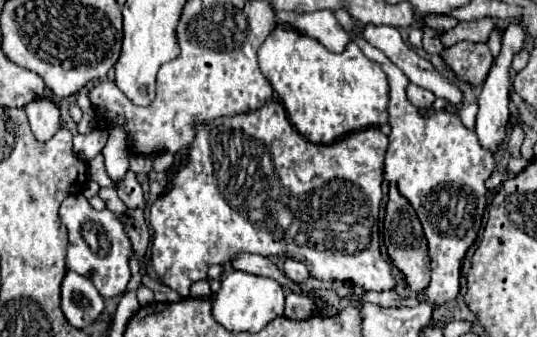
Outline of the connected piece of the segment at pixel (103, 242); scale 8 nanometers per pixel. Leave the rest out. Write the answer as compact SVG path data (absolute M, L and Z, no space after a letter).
M70 195L60 205L60 219L68 229L66 267L88 277L102 297L122 295L130 281L128 259L132 255L132 245L130 239L126 239L124 227L118 217L110 209L92 209L84 195Z

